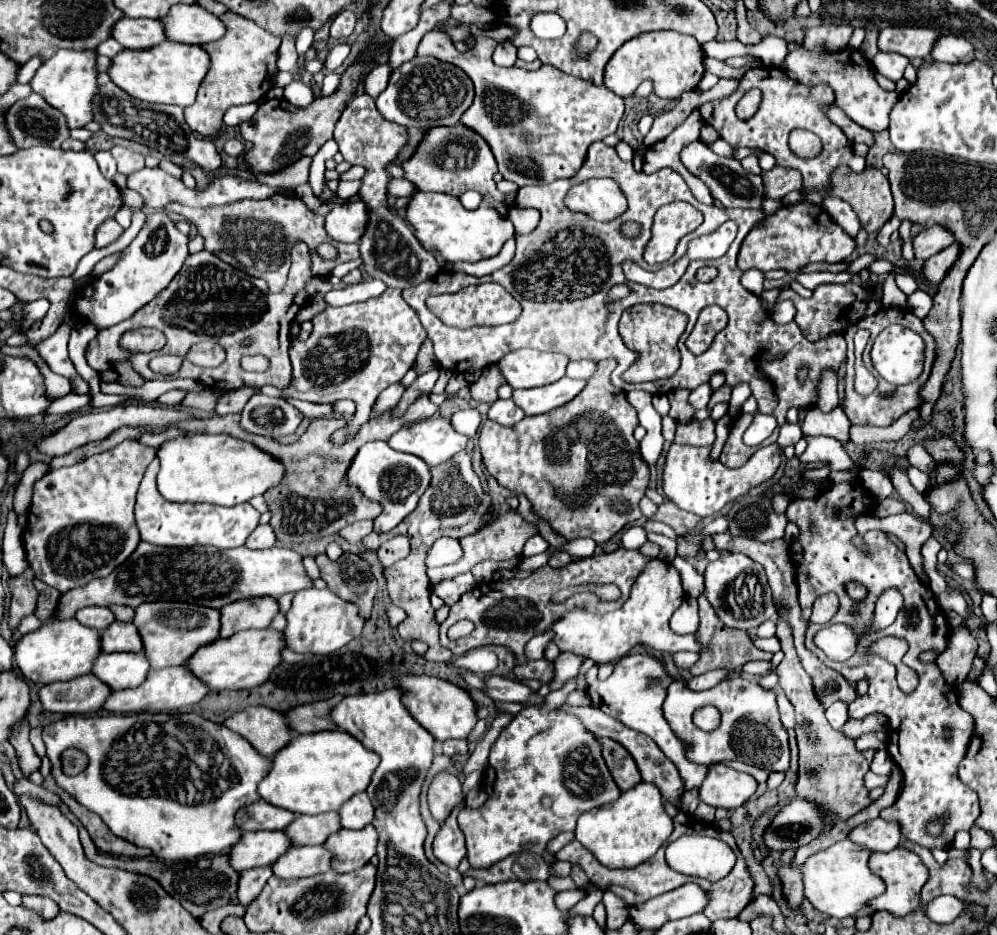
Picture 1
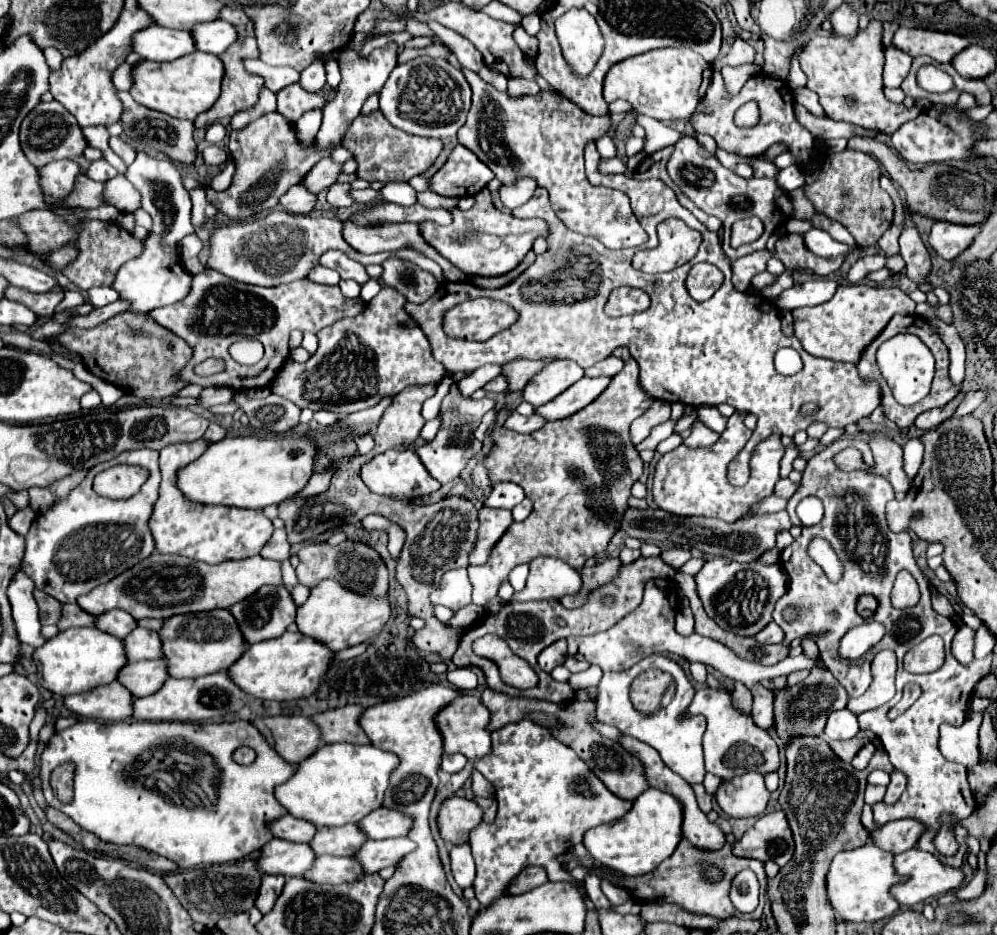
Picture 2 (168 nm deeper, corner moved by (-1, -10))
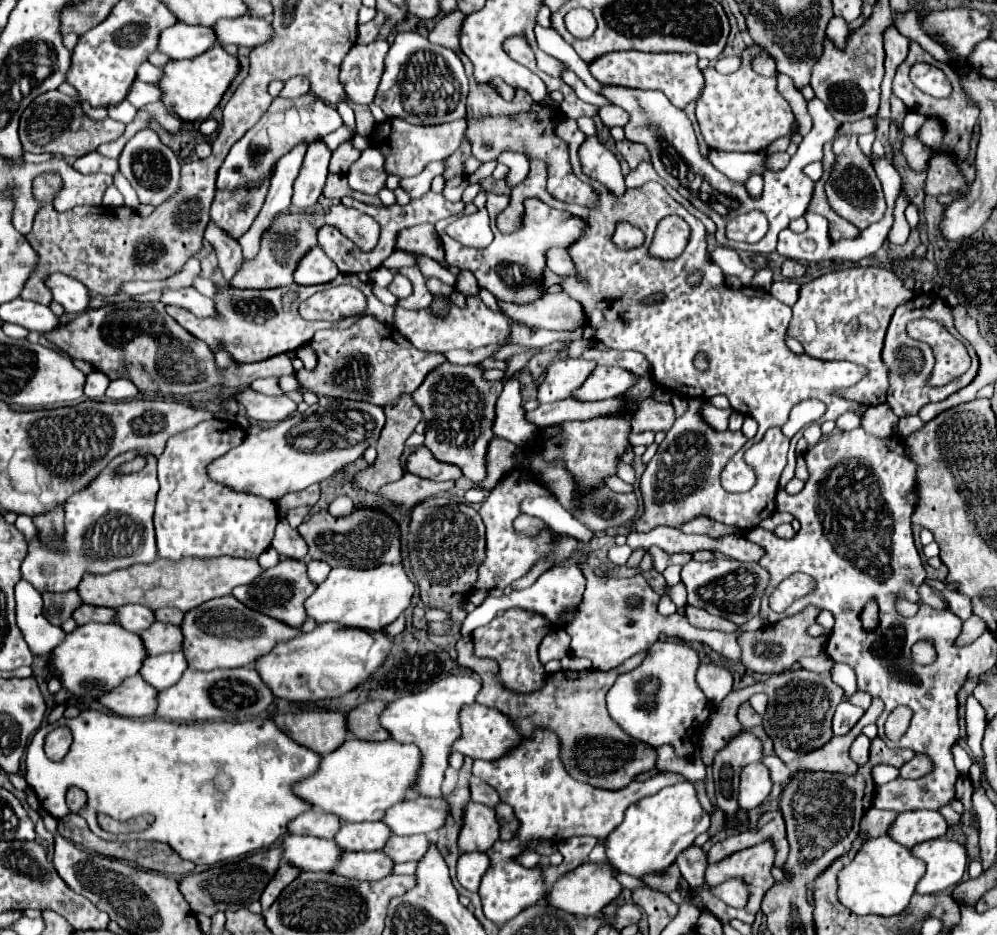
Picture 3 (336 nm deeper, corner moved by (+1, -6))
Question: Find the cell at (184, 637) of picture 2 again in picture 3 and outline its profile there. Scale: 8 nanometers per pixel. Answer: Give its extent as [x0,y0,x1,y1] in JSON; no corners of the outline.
[180,596,300,672]

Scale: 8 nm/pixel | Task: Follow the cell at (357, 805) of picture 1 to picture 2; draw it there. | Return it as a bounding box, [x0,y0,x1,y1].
[358,808,412,840]

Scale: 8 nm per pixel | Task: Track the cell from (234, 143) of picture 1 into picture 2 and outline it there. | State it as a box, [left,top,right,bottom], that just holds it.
[202,144,228,166]

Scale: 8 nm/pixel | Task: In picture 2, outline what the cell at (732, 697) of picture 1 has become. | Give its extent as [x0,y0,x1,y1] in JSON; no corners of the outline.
[690,688,780,780]

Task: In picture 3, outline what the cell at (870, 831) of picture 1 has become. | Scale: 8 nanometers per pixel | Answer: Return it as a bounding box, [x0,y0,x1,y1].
[888,810,948,848]

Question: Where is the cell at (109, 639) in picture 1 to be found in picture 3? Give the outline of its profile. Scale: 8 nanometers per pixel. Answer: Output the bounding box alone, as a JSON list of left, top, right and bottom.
[140,622,182,656]

